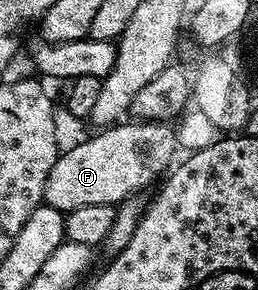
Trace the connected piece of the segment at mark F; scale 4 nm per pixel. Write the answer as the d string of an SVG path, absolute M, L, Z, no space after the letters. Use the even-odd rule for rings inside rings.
M128 120L123 124L101 129L93 138L70 147L65 154L63 151L57 157L54 168L50 168L50 176L46 176L44 202L65 212L82 208L86 204L116 206L126 198L139 195L141 193L139 190L146 189L156 177L159 179L173 165L172 153L177 150L175 129L160 120Z

